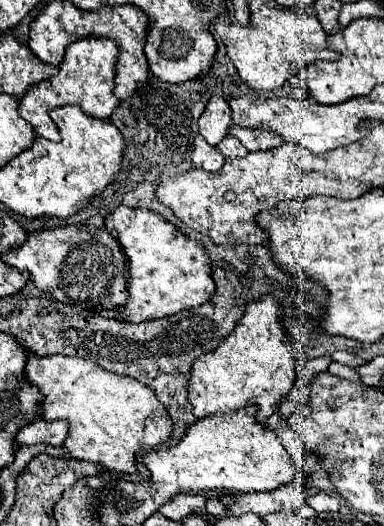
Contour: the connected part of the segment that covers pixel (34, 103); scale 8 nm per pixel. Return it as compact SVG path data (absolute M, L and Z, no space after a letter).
M80 38L66 48L64 62L60 64L60 72L46 82L32 86L24 98L20 100L20 116L28 120L34 132L48 140L60 140L58 126L48 116L52 108L60 108L66 104L78 104L84 114L92 118L106 120L118 106L118 98L114 96L114 76L116 76L116 60L118 60L118 46L114 40L104 38Z

